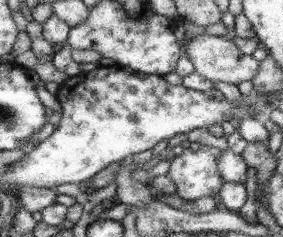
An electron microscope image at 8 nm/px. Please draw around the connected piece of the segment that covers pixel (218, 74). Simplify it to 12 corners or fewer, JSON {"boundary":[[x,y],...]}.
{"boundary":[[204,32],[186,45],[201,76],[237,85],[260,61],[233,39]]}

